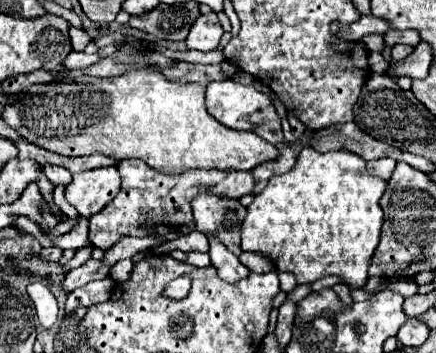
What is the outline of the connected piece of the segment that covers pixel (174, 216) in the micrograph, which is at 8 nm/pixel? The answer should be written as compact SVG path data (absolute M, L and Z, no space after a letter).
M137 159L121 161L117 169L121 173L121 191L99 215L93 215L89 219L91 221L89 239L93 247L99 247L99 249L107 249L109 245L115 243L117 237L123 237L123 235L133 235L133 237L157 235L163 239L163 243L169 243L173 239L179 239L195 231L195 221L191 211L191 201L195 199L195 195L207 191L219 197L239 199L243 195L249 195L255 187L249 171L195 169L183 175L161 175Z

